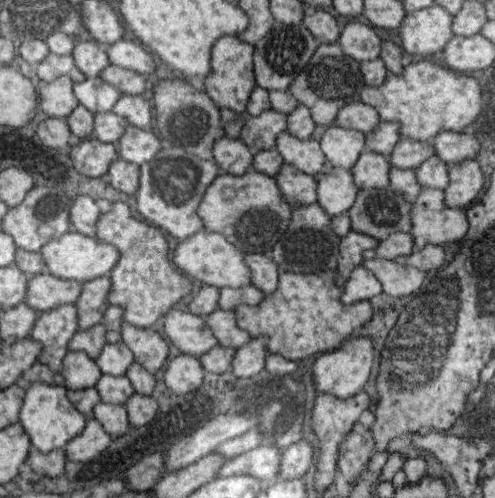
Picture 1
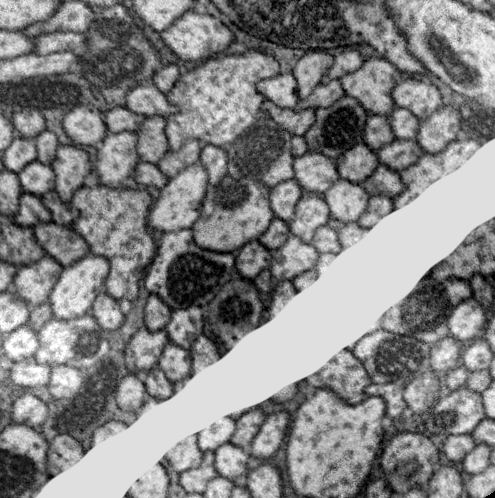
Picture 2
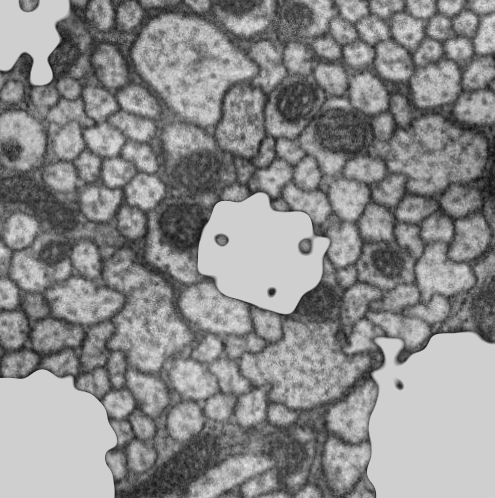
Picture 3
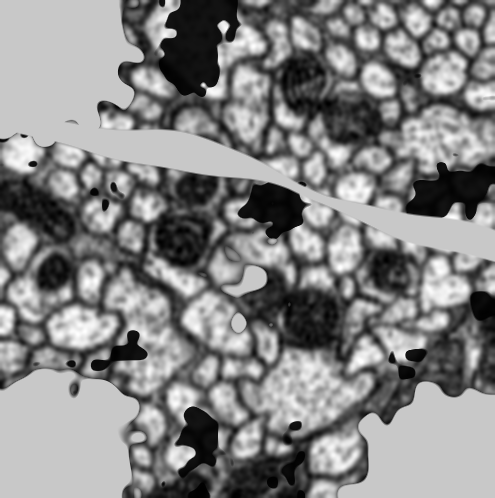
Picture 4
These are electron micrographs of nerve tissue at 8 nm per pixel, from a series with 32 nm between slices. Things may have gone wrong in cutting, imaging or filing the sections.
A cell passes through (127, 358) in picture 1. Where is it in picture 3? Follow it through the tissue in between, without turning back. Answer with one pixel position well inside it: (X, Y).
(118, 404)

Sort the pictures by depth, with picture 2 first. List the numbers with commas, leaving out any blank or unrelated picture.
2, 4, 1, 3

